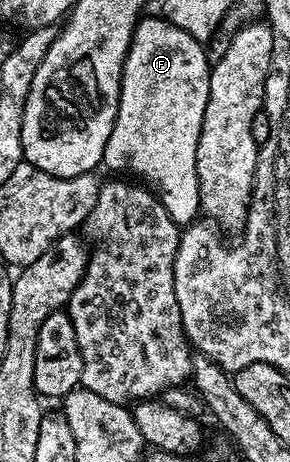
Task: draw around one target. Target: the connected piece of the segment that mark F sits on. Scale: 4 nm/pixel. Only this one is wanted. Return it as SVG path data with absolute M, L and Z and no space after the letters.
M164 16L142 17L131 36L129 51L121 73L121 95L115 124L107 140L104 169L130 170L138 174L142 183L156 191L157 198L167 208L171 220L184 228L201 214L201 197L197 179L197 145L203 128L203 112L209 99L209 71L211 58L205 55L206 47L195 36L183 32Z

